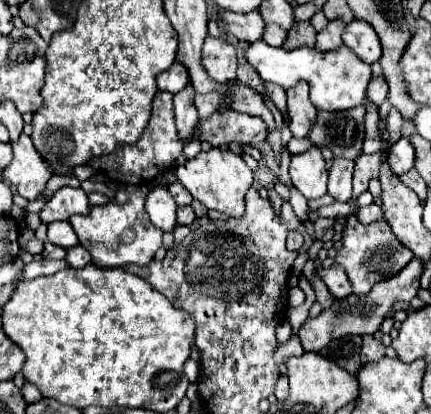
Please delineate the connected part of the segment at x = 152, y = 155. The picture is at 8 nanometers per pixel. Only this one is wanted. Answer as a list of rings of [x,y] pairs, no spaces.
[[[157,92],[153,98],[153,114],[151,120],[141,136],[141,140],[133,146],[121,144],[113,154],[99,158],[99,168],[105,170],[111,178],[125,182],[125,184],[143,184],[159,176],[163,170],[171,168],[173,162],[183,152],[183,140],[175,130],[175,112],[173,112],[173,94]]]

